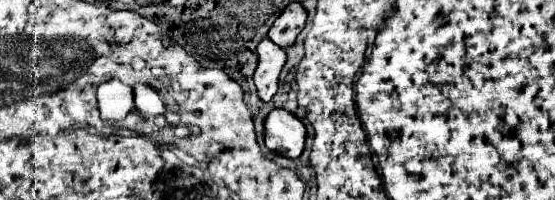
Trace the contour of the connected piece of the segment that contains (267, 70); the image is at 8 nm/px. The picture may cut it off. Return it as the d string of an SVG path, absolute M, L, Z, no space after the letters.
M264 39L258 45L258 69L254 73L254 83L262 101L270 101L278 91L278 75L286 63L286 53L282 47Z

